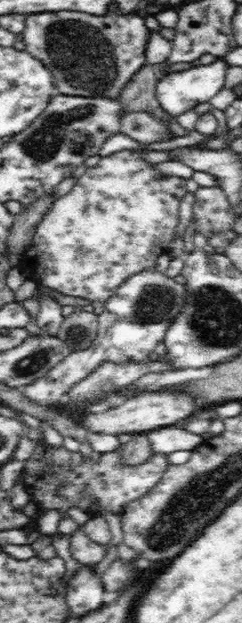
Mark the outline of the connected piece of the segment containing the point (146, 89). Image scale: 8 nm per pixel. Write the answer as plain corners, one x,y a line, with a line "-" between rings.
145,64
125,84
120,97
121,112
145,112
169,128
171,119
158,103
155,94
155,85
159,79
157,67

